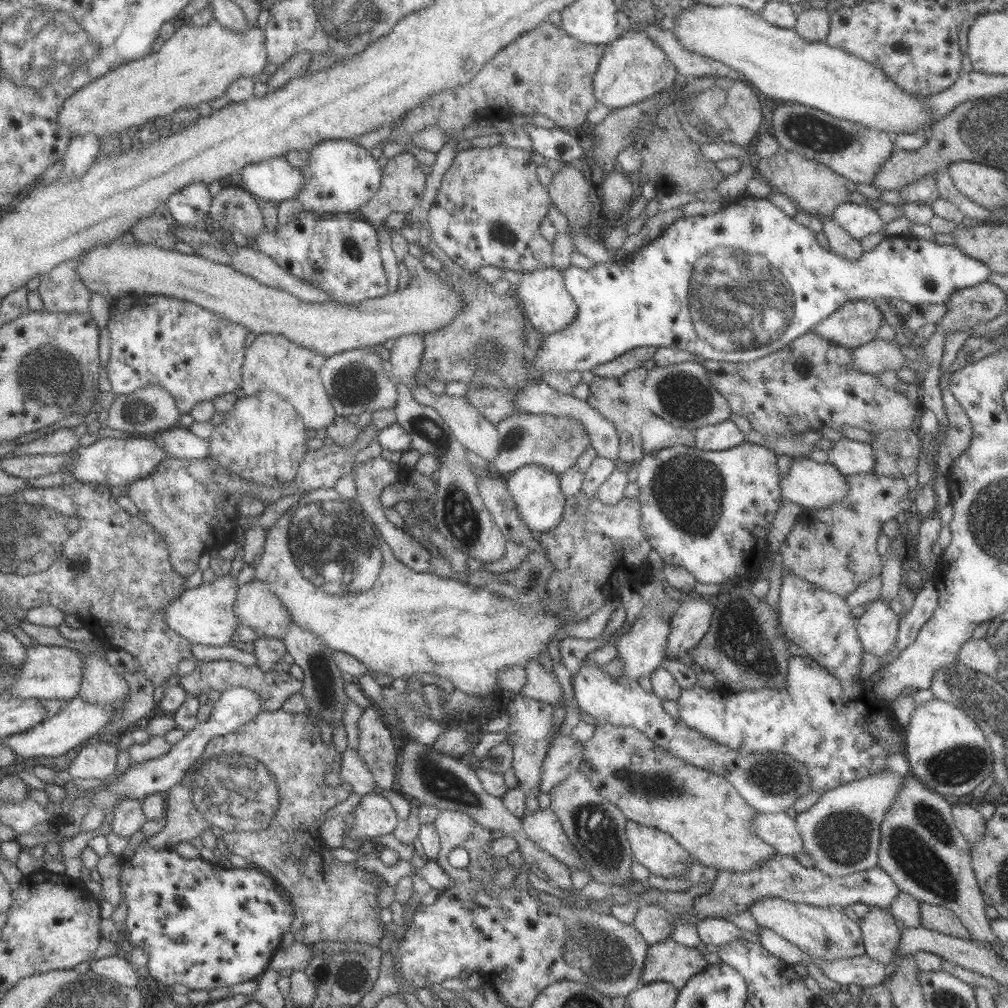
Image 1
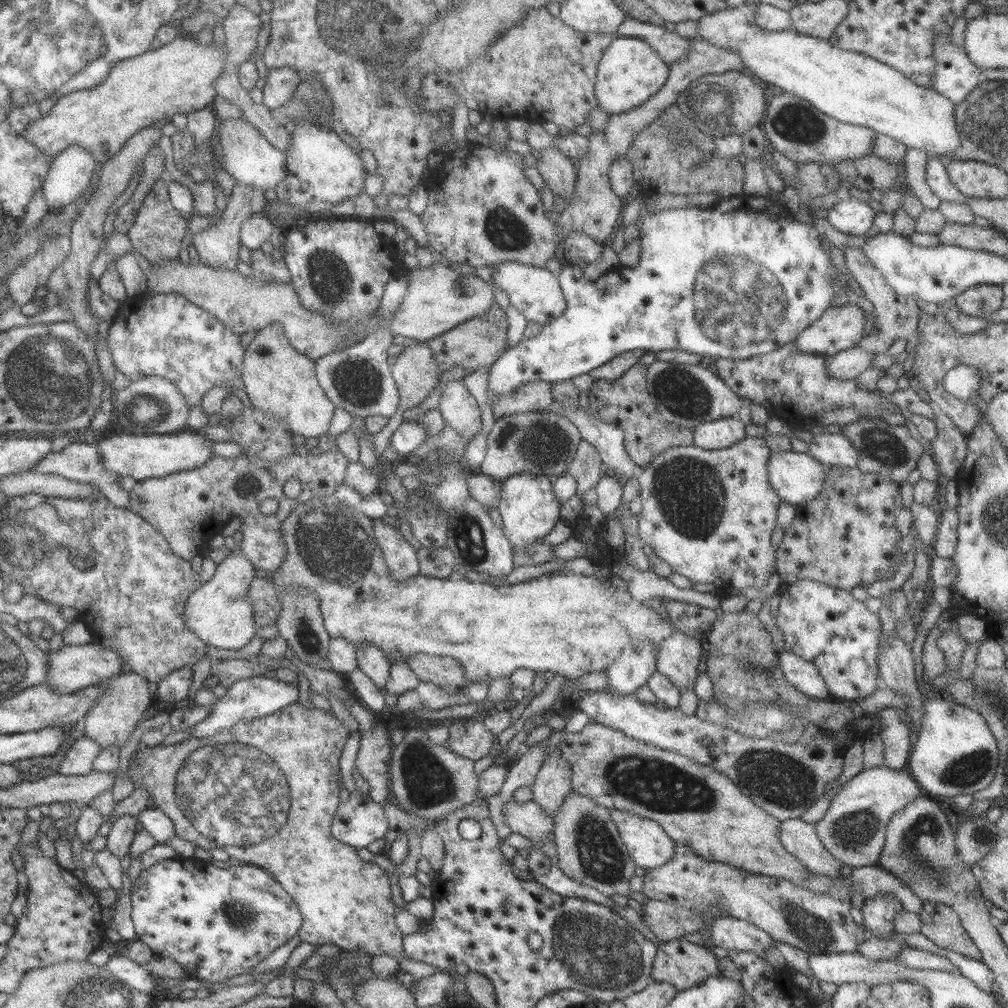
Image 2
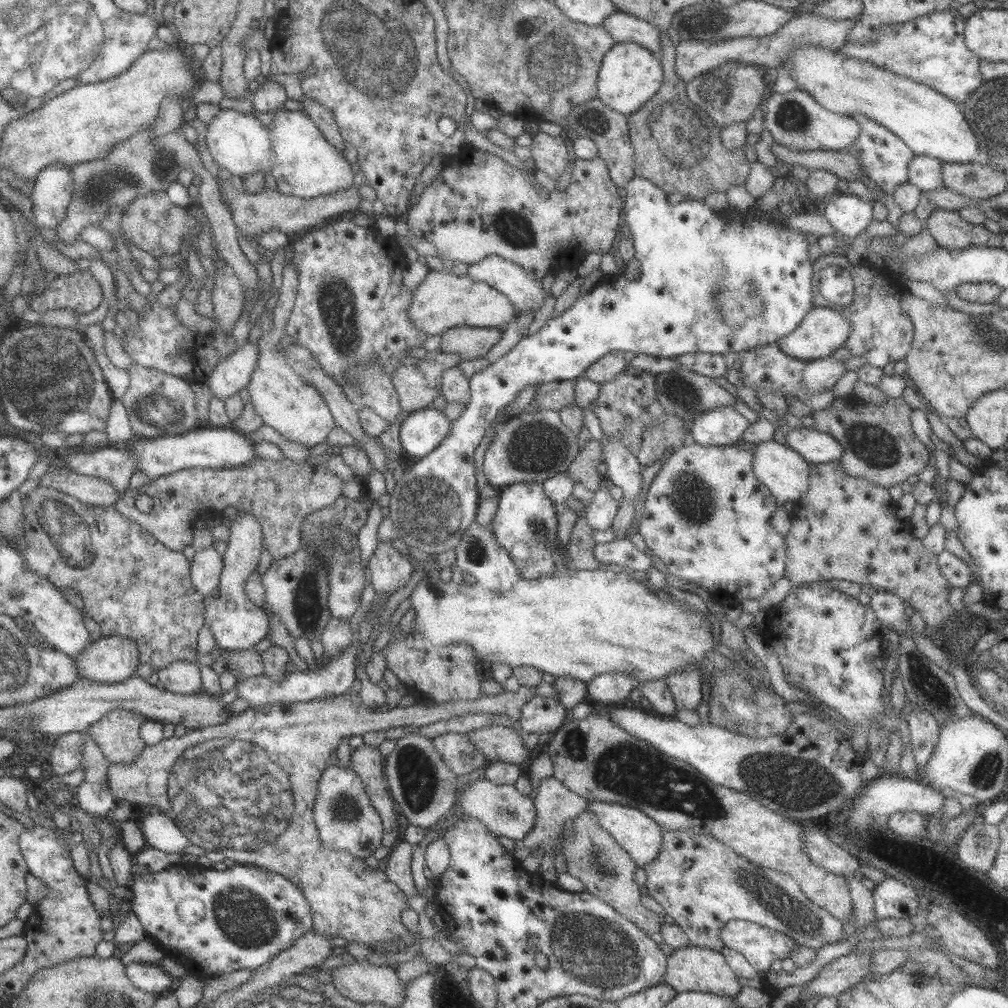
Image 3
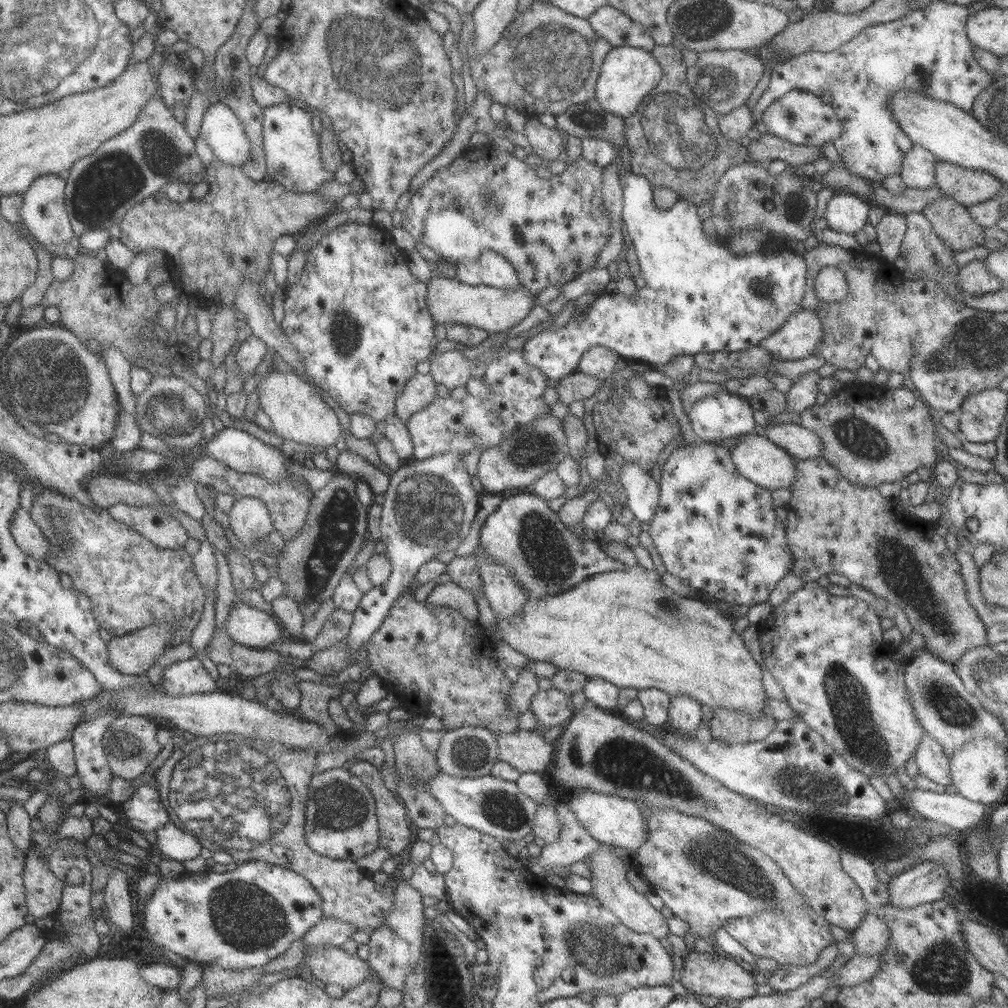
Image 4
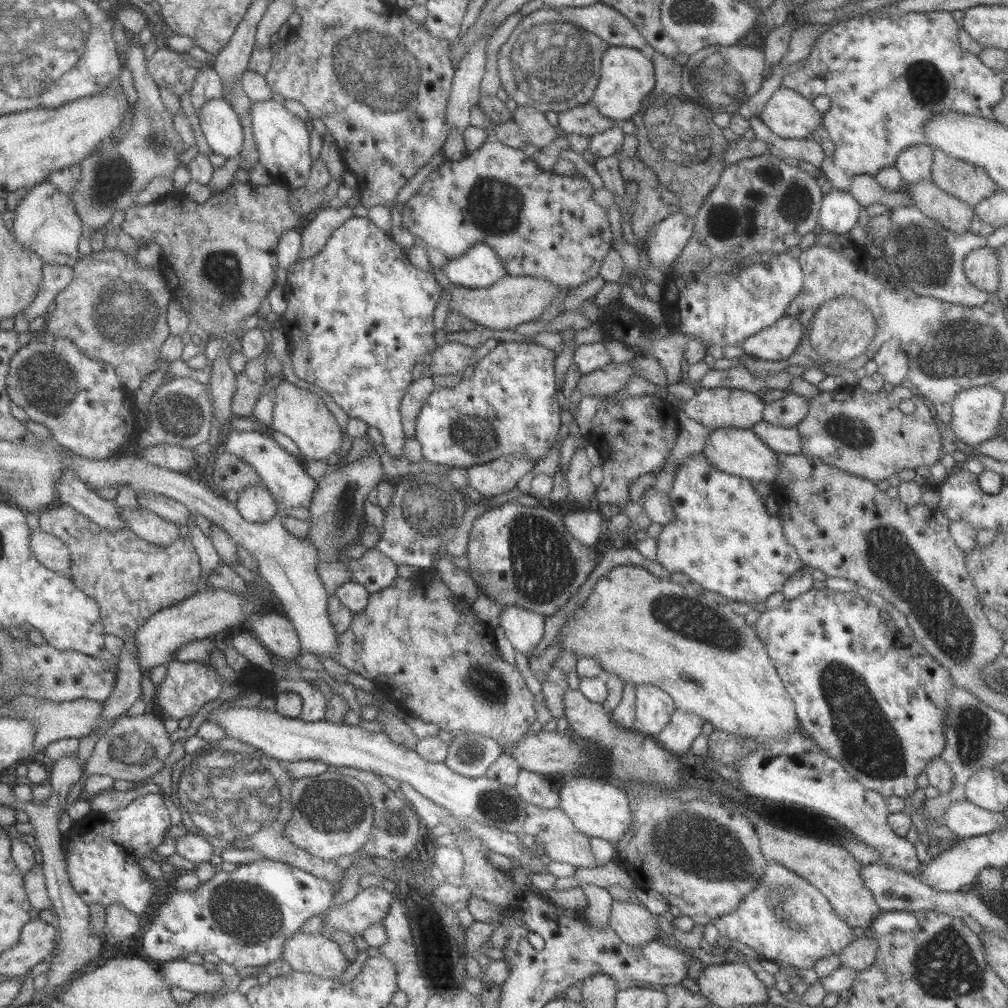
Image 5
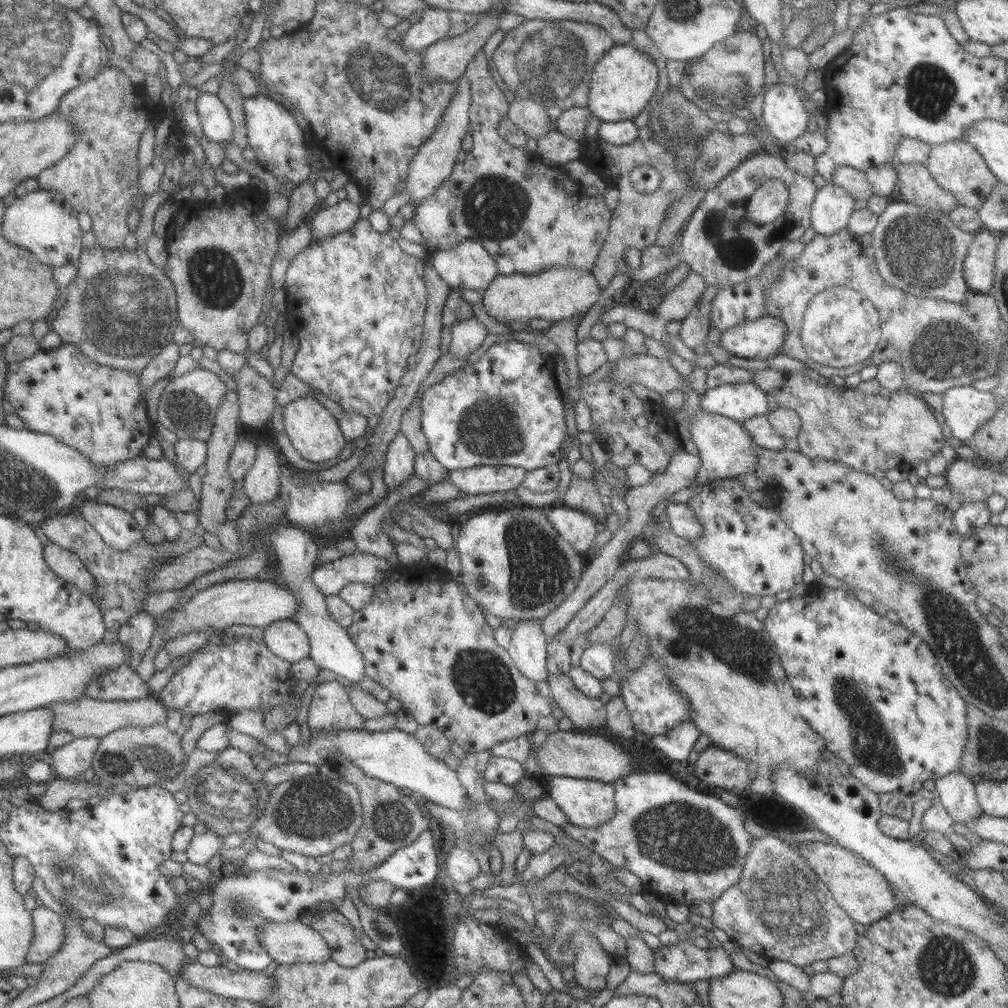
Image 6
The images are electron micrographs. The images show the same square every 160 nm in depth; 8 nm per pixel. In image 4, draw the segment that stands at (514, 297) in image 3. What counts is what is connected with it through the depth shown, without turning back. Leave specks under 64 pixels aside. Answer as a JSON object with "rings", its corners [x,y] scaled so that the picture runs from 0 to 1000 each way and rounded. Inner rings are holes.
{"rings":[[[479,248],[468,261],[451,263],[452,275],[455,280],[481,283],[497,288],[509,288],[516,284],[510,266],[493,250]]]}

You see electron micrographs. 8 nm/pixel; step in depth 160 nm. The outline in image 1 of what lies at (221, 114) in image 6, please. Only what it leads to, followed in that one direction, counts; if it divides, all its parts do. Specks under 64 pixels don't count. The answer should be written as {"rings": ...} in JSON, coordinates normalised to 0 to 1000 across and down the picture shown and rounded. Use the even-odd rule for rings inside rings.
{"rings":[[[282,156],[245,164],[239,168],[238,177],[247,192],[277,201],[295,194],[303,181],[297,168],[288,165]]]}

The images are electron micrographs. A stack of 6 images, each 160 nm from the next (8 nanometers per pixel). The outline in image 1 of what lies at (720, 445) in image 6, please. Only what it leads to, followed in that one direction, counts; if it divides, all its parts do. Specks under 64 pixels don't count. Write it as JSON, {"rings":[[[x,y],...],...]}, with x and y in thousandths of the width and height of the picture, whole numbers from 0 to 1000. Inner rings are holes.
{"rings":[[[802,453],[792,454],[784,460],[783,467],[773,477],[776,497],[789,498],[799,506],[814,506],[834,499],[840,492],[842,483],[837,470],[824,459],[810,459]]]}

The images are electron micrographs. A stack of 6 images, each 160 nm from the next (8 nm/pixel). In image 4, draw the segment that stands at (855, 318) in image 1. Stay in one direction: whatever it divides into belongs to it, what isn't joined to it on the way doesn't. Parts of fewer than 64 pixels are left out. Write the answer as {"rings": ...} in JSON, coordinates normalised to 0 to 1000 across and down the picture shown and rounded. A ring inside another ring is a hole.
{"rings":[[[794,307],[765,332],[755,337],[752,342],[772,357],[791,357],[808,351],[815,338],[814,316],[807,308]]]}

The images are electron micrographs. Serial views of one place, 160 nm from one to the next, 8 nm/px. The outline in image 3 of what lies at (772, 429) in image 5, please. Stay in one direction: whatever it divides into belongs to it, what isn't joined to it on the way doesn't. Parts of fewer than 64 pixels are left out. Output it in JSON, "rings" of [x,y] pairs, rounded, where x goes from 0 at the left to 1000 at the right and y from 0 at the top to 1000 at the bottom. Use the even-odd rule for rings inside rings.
{"rings":[[[789,424],[779,431],[781,431],[781,442],[792,448],[801,458],[807,460],[832,458],[836,450],[835,442],[829,435],[811,426]]]}

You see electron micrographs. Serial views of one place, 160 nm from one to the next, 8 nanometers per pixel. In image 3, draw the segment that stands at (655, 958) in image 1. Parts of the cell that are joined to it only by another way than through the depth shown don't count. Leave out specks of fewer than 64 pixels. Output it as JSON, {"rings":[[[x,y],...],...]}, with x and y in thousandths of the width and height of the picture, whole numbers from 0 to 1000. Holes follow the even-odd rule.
{"rings":[[[688,938],[671,940],[661,948],[661,961],[657,975],[664,977],[672,985],[676,984],[707,984],[715,988],[728,988],[734,983],[735,977],[723,958],[719,955],[714,944],[704,940]]]}

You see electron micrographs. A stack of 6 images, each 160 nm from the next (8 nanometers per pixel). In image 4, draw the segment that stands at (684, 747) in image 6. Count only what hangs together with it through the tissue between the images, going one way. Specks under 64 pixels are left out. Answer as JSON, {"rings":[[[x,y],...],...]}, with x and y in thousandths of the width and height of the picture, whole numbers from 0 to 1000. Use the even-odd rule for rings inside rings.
{"rings":[[[682,688],[668,689],[662,707],[662,723],[686,729],[695,714],[695,699]]]}

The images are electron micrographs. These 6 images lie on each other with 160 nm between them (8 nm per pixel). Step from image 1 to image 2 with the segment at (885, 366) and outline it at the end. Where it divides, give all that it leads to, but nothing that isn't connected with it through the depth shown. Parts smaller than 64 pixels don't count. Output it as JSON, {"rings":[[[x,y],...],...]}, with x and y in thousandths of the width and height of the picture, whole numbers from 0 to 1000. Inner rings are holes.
{"rings":[[[848,343],[829,351],[820,352],[819,370],[823,374],[831,376],[848,376],[854,369],[864,363],[864,353],[867,349],[861,349]]]}

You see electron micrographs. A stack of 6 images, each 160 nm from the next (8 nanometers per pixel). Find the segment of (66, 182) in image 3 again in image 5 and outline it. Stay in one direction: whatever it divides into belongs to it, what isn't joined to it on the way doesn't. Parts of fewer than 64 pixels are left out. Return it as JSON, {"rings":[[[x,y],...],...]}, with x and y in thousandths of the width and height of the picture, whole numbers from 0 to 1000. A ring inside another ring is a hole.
{"rings":[[[43,180],[32,185],[19,199],[13,210],[12,231],[15,238],[34,250],[44,261],[55,261],[71,265],[79,253],[77,240],[81,235],[82,222],[73,209],[70,197],[66,191],[61,190],[54,183]]]}

